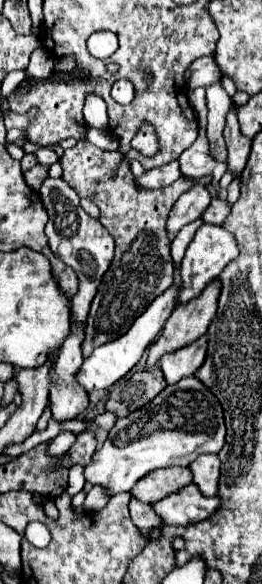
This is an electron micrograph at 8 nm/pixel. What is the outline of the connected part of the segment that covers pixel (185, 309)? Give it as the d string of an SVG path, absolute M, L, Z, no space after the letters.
M214 279L212 283L206 285L206 289L200 293L200 297L196 297L188 303L176 305L174 313L170 315L170 319L164 325L164 331L150 347L146 367L154 367L164 353L190 345L192 341L196 341L200 335L204 335L208 331L208 327L214 319L214 313L218 309L220 289L222 289L220 279Z

